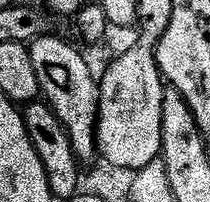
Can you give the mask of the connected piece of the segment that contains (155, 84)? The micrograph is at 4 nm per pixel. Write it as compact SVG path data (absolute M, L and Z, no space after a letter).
M152 41L129 49L100 77L97 149L106 165L138 171L160 157L165 91Z

